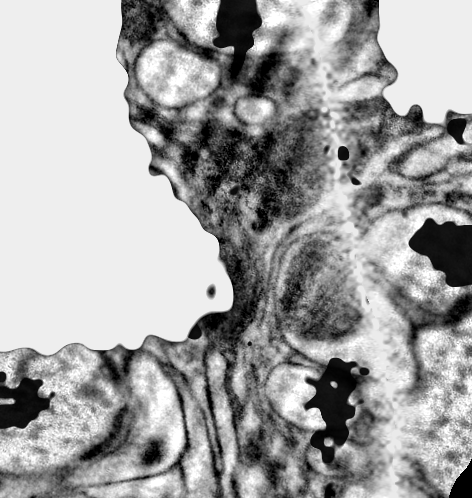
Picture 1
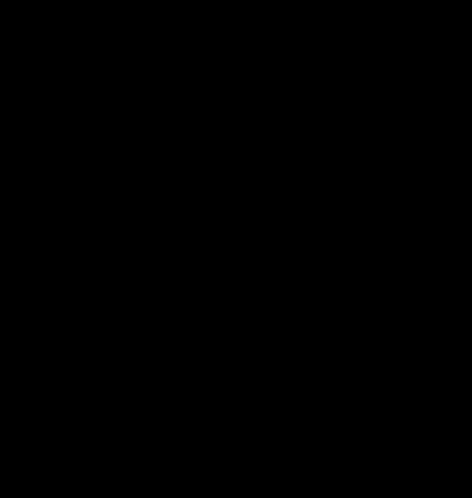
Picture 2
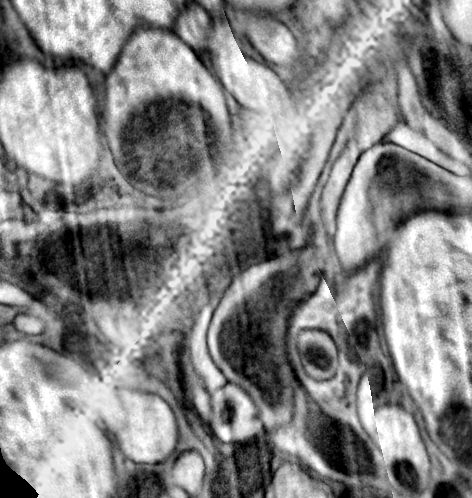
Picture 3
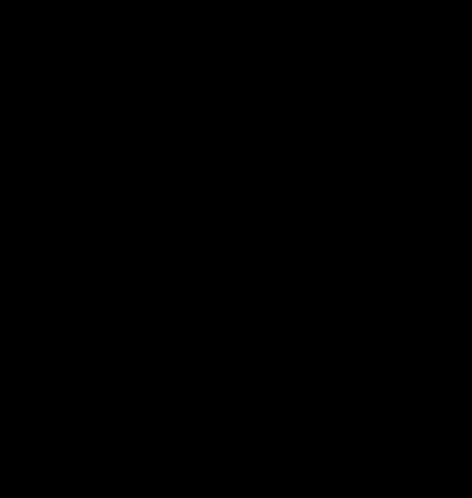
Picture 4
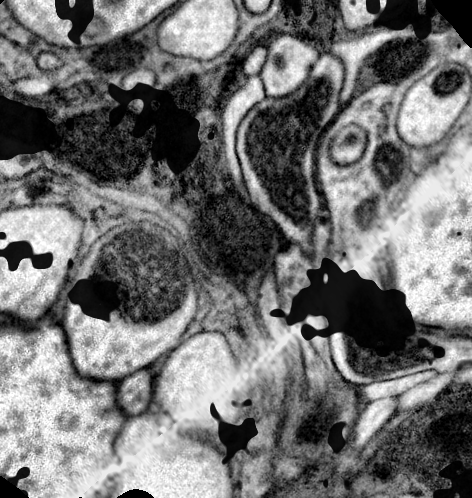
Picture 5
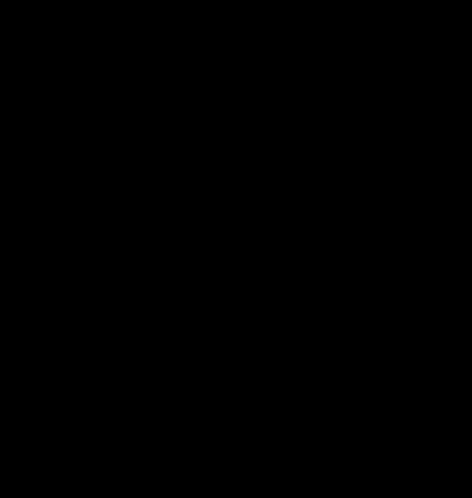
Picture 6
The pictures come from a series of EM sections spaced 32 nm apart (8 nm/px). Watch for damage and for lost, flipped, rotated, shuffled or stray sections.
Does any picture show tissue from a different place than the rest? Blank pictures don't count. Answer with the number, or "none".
none

